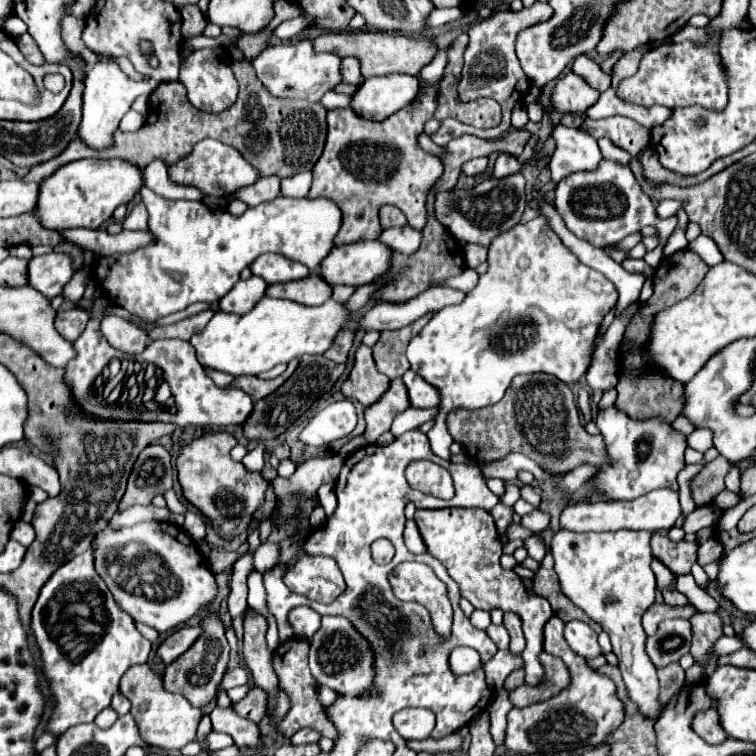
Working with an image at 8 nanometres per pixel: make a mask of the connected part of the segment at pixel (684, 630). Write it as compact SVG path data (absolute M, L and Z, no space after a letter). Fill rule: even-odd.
M682 617L666 619L658 625L656 635L646 639L646 653L656 669L678 661L690 649L690 621Z

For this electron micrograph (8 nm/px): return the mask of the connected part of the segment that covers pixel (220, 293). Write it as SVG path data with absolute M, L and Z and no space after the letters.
M146 186L141 187L139 195L149 214L149 229L150 233L152 233L152 237L154 237L154 241L152 241L150 247L136 249L134 253L120 253L120 255L114 255L114 257L102 257L102 271L98 271L98 283L102 283L102 291L106 293L108 301L112 301L112 305L126 309L130 315L134 315L134 317L140 319L140 329L144 329L144 331L152 329L160 317L166 317L166 315L176 313L176 311L182 311L182 309L186 309L188 305L192 305L192 303L196 303L196 301L218 303L218 301L234 287L234 283L240 279L240 271L242 271L244 267L248 267L256 257L260 257L260 255L264 255L264 253L270 253L270 251L272 251L272 253L280 253L280 255L284 255L284 257L288 257L288 259L292 259L292 261L304 263L310 271L316 271L318 265L320 265L320 261L322 261L322 259L330 253L330 249L334 247L334 235L336 235L338 229L340 229L340 217L342 217L342 215L340 215L340 209L338 209L336 203L332 203L330 199L306 199L306 197L304 197L304 199L288 199L288 197L282 197L282 195L280 195L280 197L276 197L274 201L268 201L268 203L262 203L262 205L258 205L258 207L248 209L242 217L236 217L236 215L228 213L226 209L210 209L210 207L208 207L206 203L202 203L202 201L186 201L186 199L172 201L172 199L164 199L164 197L156 194Z

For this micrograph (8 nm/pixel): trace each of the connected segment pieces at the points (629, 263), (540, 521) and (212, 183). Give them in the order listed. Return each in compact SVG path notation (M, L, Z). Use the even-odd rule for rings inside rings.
M624 259L622 261L622 267L626 269L626 271L642 271L642 273L648 273L648 279L652 277L652 267L650 265L646 265L646 261L644 259Z
M538 509L528 515L522 515L522 519L520 519L522 527L526 527L530 531L544 531L548 527L548 521L550 521L550 517Z
M202 139L198 145L194 145L194 151L186 159L182 159L176 168L172 168L172 165L168 167L168 175L172 181L180 185L194 185L210 197L232 195L238 189L252 185L260 179L258 169L252 169L234 147L228 147L216 139Z

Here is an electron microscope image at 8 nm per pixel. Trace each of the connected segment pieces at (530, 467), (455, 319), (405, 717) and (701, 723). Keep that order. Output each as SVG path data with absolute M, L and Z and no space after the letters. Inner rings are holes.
M510 453L506 459L498 463L486 463L480 467L486 477L500 477L506 481L516 481L520 471L530 471L536 481L548 481L552 479L550 473L546 473L542 467L538 467L530 457L522 453Z
M544 217L518 223L514 229L494 237L488 248L487 262L488 271L479 276L476 287L466 293L466 299L434 315L432 321L410 341L406 351L412 365L410 369L434 385L440 393L438 413L434 415L434 427L428 431L428 439L432 451L442 459L450 457L452 437L446 429L446 415L450 411L482 409L498 403L512 377L518 373L550 373L568 385L576 383L588 369L590 351L602 317L618 299L614 283L588 265L582 265L548 227Z
M402 709L392 717L394 729L404 739L428 739L434 729L434 713L430 709Z
M702 711L694 715L692 729L706 741L706 743L722 743L728 735L722 731L718 725L718 713L712 711Z

